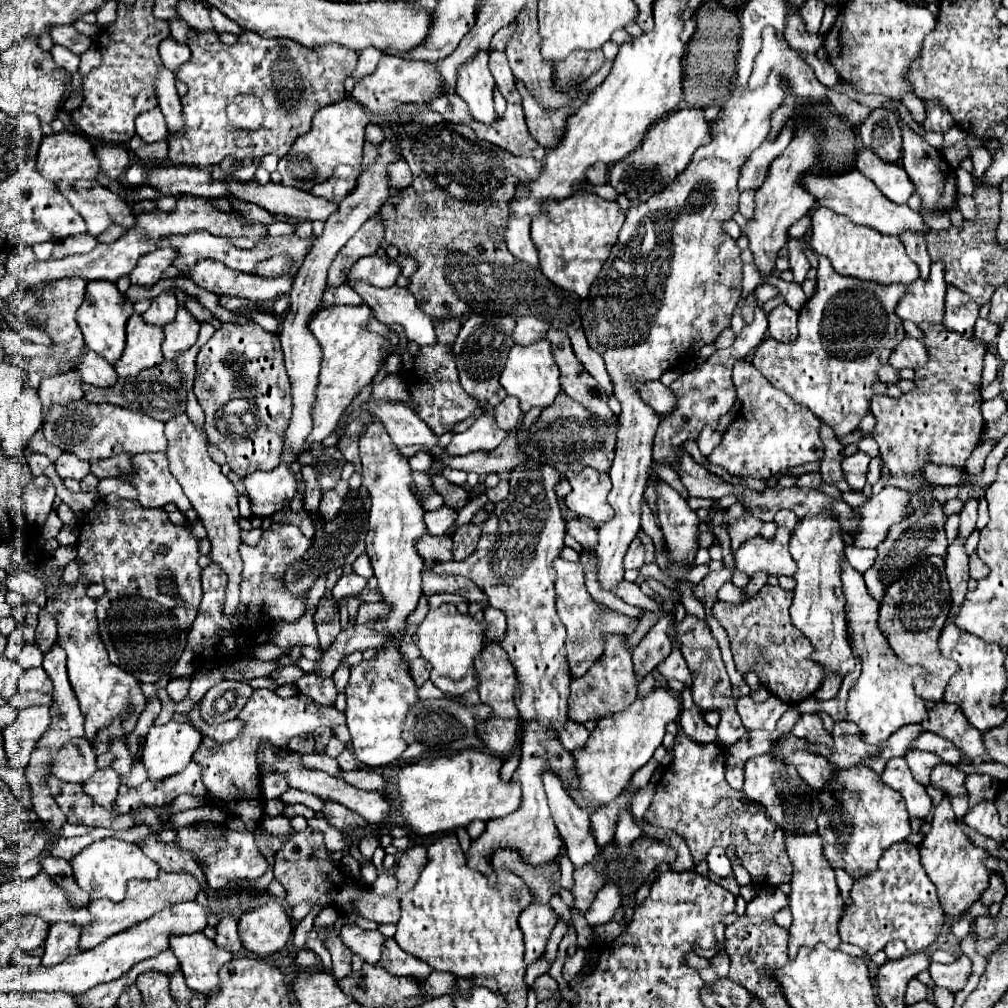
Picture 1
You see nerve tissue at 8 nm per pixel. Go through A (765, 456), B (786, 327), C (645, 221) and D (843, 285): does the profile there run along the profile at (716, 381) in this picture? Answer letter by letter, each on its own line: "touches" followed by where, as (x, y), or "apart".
A: touches (732, 378)
B: touches (768, 323)
C: touches (654, 438)
D: touches (758, 344)

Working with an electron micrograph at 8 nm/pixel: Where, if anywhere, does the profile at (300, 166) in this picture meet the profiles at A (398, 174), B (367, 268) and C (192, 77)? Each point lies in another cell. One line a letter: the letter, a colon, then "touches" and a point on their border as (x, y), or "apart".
A: apart
B: apart
C: touches (310, 124)

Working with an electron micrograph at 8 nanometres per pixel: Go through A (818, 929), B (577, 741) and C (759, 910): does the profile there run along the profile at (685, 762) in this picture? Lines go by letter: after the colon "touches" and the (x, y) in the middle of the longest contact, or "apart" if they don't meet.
A: touches (787, 855)
B: apart
C: touches (769, 887)

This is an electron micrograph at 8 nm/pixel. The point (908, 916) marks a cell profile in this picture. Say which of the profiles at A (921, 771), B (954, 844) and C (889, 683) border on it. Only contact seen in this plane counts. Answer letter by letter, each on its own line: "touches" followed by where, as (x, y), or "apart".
A: apart
B: touches (930, 880)
C: apart

